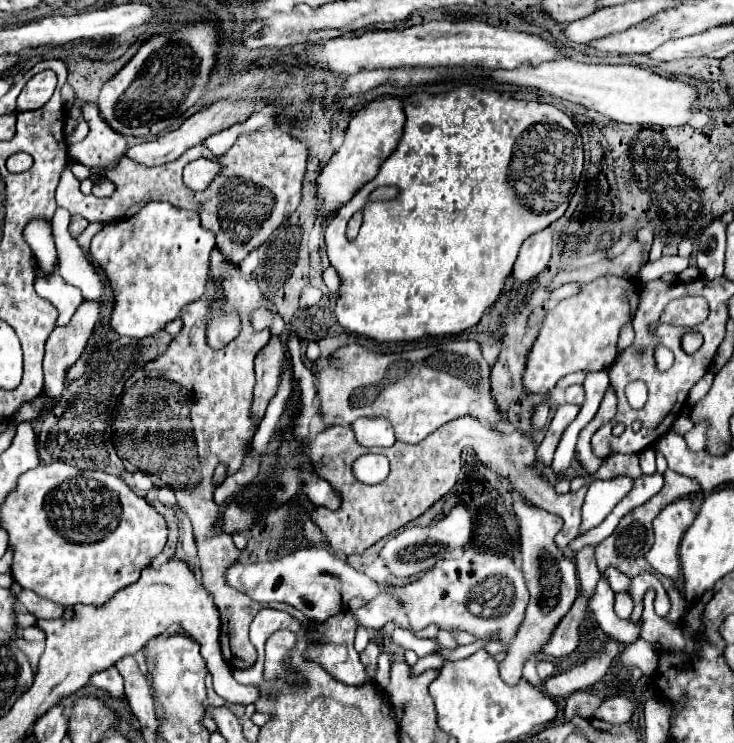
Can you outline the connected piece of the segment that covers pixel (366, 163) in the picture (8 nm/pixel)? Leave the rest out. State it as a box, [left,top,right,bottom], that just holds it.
[317,97,405,215]

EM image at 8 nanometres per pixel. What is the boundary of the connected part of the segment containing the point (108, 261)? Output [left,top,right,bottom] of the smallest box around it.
[89,201,215,339]

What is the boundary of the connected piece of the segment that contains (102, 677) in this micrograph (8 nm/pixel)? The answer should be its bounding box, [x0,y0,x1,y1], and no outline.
[91,667,125,701]

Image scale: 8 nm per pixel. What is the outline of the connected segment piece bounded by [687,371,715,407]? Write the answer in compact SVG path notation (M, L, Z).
M707 371L707 373L703 375L703 379L701 379L693 389L691 389L689 399L687 399L687 403L689 403L691 407L695 407L695 403L699 403L699 399L703 399L703 397L705 397L705 393L711 389L713 377L715 377L715 373L713 373L713 371Z

